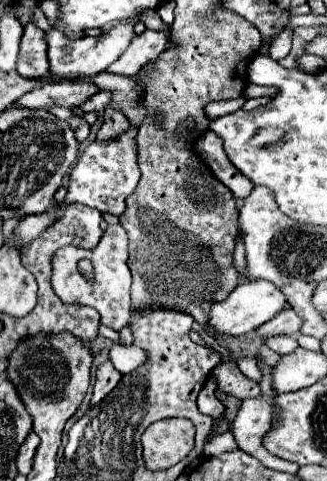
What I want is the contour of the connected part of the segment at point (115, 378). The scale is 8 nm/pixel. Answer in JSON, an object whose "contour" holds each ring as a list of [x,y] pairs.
{"contour":[[[105,361],[103,365],[99,365],[97,367],[97,381],[95,381],[95,393],[93,393],[93,397],[91,397],[91,407],[95,407],[95,403],[99,403],[99,401],[103,401],[115,387],[117,387],[117,383],[121,381],[121,373],[115,369],[115,367],[111,367],[113,363],[109,363],[109,361]]]}

